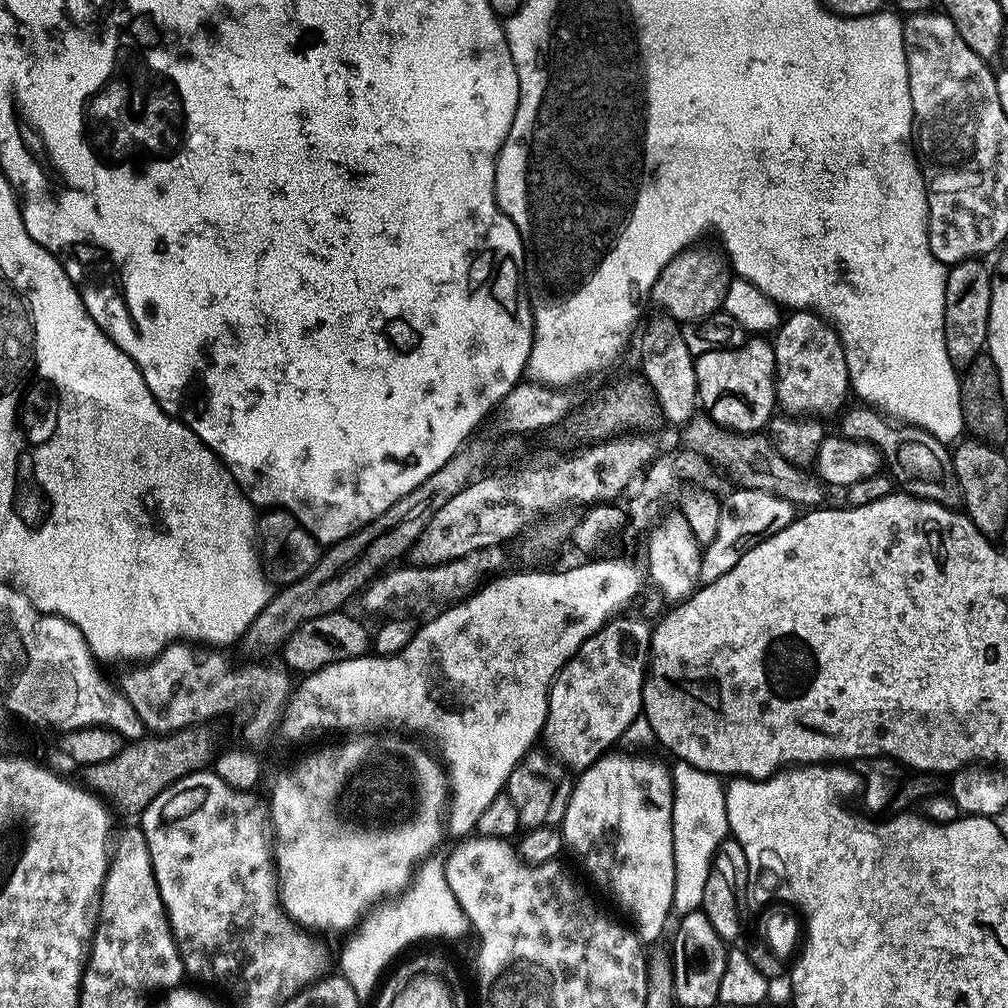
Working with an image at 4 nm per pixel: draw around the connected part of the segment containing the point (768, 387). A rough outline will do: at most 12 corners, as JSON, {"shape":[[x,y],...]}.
{"shape":[[764,338],[695,357],[698,404],[756,434],[778,408]]}

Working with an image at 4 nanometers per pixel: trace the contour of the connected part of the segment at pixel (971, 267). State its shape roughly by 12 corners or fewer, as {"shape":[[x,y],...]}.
{"shape":[[948,268],[944,337],[966,366],[988,342],[993,273]]}

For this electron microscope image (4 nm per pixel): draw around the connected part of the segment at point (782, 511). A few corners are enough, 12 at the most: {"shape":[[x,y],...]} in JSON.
{"shape":[[741,487],[723,497],[700,579],[722,578],[753,544],[790,526],[796,505]]}

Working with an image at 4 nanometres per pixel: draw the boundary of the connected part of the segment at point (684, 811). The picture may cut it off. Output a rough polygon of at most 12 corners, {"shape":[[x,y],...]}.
{"shape":[[671,767],[677,917],[702,906],[729,835],[721,777]]}

